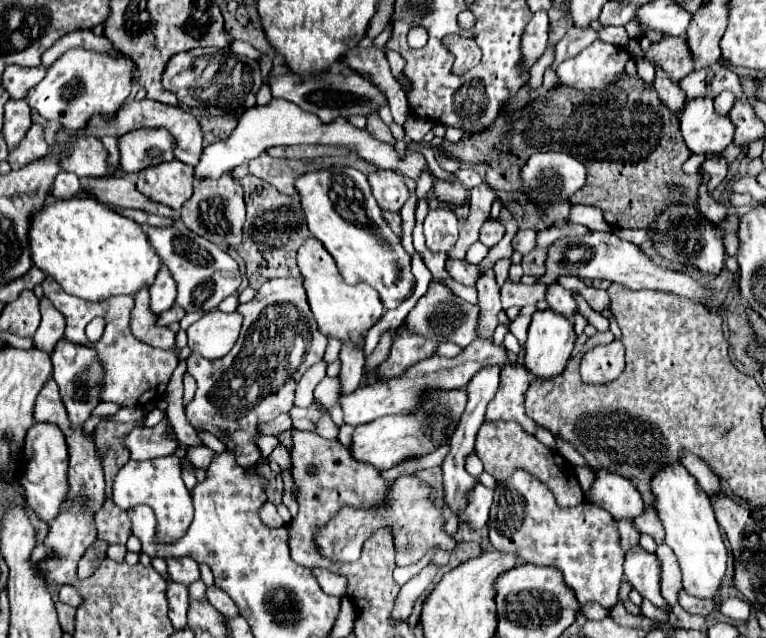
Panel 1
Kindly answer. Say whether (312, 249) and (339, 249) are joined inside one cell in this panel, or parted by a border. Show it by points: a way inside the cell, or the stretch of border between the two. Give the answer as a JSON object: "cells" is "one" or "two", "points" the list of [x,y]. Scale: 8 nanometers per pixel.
{"cells":"two","points":[[311,236],[319,239],[326,248],[326,251],[332,255],[346,283],[353,285],[364,282],[376,290]]}

